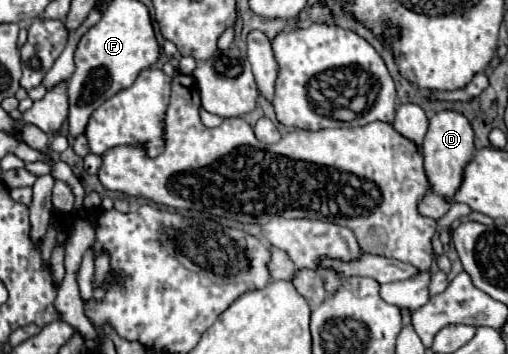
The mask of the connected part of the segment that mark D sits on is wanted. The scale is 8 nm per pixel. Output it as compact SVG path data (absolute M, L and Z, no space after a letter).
M441 110L437 112L431 122L427 136L423 140L423 156L425 156L425 172L431 182L431 190L435 194L441 194L445 198L453 198L455 190L461 184L463 178L463 168L475 154L473 146L473 128L469 120L455 110Z

